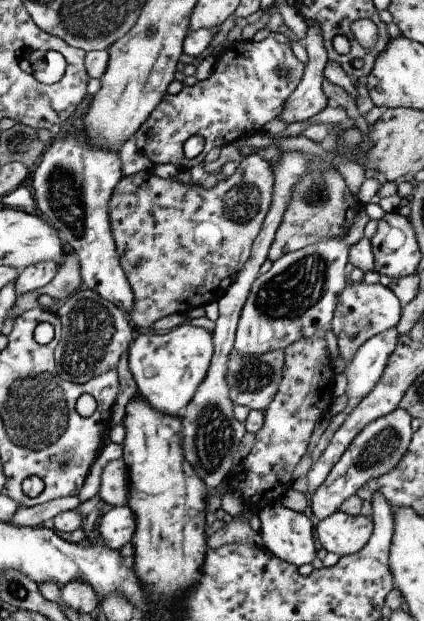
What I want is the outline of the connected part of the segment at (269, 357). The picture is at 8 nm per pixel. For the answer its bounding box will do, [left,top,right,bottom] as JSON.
[226,350,285,411]

